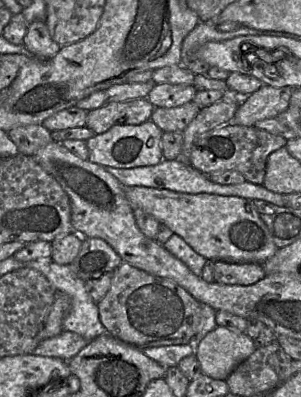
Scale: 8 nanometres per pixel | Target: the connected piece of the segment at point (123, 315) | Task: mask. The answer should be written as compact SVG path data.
M123 261L114 270L111 287L97 303L99 317L108 332L120 341L136 346L166 339L192 339L199 332L202 318L201 303L175 281L152 275Z

